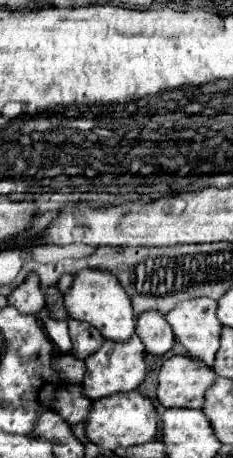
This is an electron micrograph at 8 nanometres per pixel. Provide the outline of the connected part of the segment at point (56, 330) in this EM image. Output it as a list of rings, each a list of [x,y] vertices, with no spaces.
[[[47,308],[39,314],[39,318],[41,318],[41,322],[43,322],[43,328],[45,328],[49,340],[57,346],[57,350],[59,350],[61,354],[71,352],[71,338],[69,338],[69,326],[67,326],[67,322],[51,320]]]

